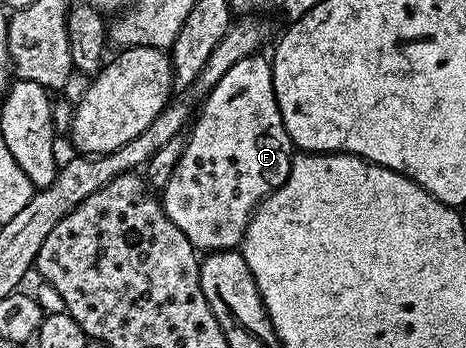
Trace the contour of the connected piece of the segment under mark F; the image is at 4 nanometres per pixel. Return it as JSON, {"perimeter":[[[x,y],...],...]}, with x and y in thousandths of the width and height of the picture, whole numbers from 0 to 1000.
{"perimeter":[[[552,155],[502,178],[438,279],[410,368],[401,382],[399,431],[391,431],[391,454],[382,477],[373,477],[373,500],[365,500],[365,523],[348,543],[352,601],[365,638],[373,638],[431,727],[513,716],[549,595],[614,523],[631,445],[631,417],[605,351],[588,270],[582,170]]]}

